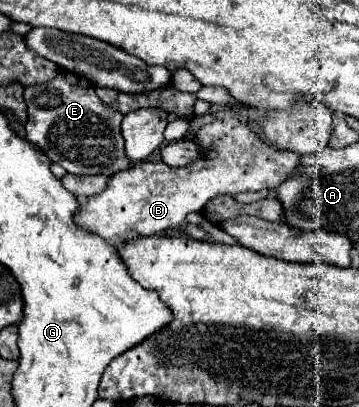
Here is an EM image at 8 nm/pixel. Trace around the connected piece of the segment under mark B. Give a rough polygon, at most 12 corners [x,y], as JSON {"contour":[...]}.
{"contour":[[244,119],[196,133],[188,167],[140,161],[76,221],[108,241],[180,225],[218,193],[276,189],[300,155]]}

